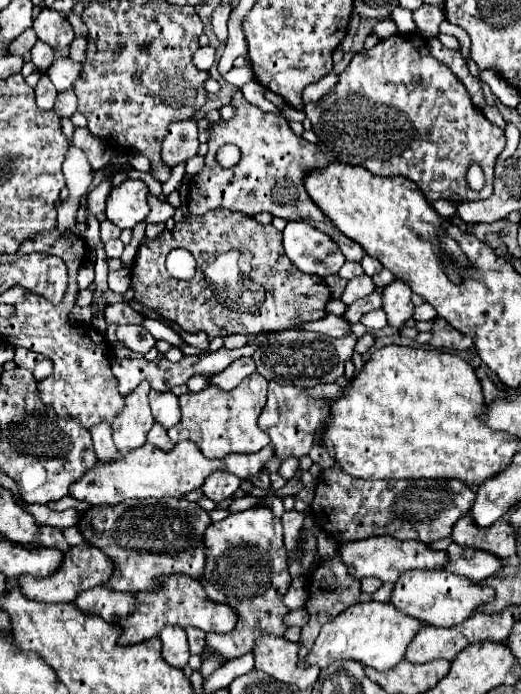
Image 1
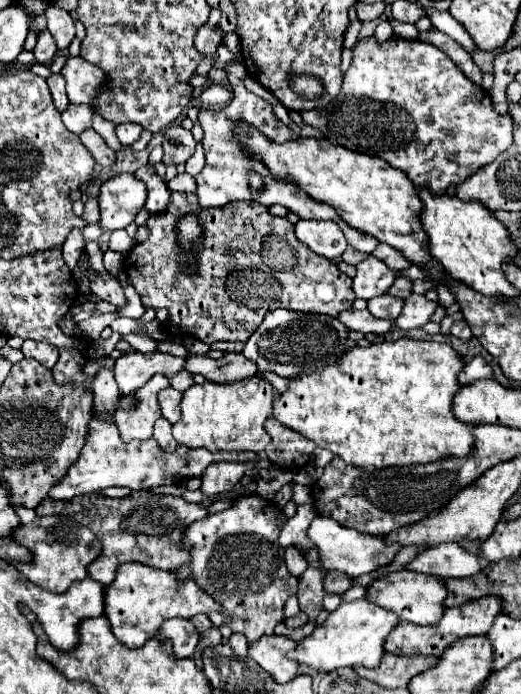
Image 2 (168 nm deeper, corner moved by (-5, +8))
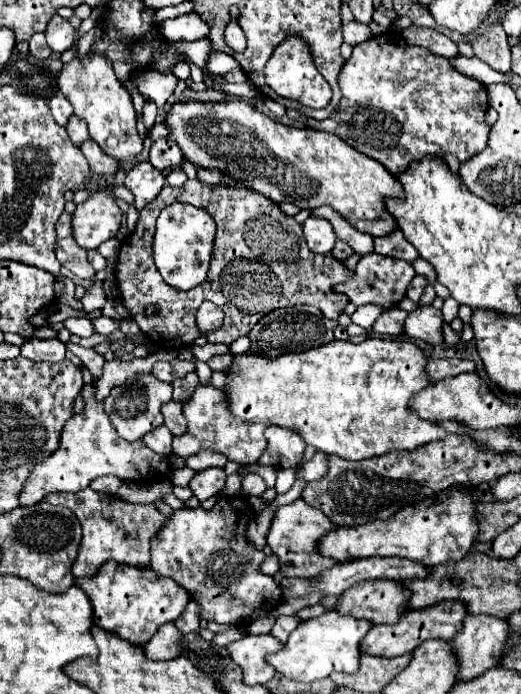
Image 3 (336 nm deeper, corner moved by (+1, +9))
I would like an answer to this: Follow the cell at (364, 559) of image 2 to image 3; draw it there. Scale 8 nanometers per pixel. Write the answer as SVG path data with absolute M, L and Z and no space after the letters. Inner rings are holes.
M300 498L294 500L292 504L278 506L274 510L274 518L266 534L266 542L280 560L280 572L286 578L312 578L322 570L336 566L336 560L324 560L324 556L316 554L316 540L320 540L320 536L324 536L324 532L330 532L332 528L334 524L328 520L328 516L316 512L314 508L308 508L308 504L304 504L304 500Z

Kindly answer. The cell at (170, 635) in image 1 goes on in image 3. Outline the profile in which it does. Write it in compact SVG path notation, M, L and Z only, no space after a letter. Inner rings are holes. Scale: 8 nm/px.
M164 624L160 632L144 644L144 654L150 660L172 660L182 652L182 636L174 624Z

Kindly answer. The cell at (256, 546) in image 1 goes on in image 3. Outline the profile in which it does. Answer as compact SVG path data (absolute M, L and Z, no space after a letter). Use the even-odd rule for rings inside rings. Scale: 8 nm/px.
M222 498L212 510L176 510L150 540L150 568L186 588L190 598L204 608L202 616L206 620L220 624L246 624L272 612L278 606L282 592L272 576L258 572L258 566L264 562L264 552L246 542L250 510L236 514L232 512L232 504L236 504L232 498Z

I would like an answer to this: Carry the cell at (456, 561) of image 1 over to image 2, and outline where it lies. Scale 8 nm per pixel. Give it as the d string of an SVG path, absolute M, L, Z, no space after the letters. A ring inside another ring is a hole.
M442 543L418 555L408 565L408 569L450 579L450 577L472 577L482 571L482 565L478 561L478 555L468 553L464 547L454 543Z

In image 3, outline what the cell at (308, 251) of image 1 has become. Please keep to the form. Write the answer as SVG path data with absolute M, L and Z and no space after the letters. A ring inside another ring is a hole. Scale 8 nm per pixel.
M310 216L302 224L304 236L308 242L308 248L316 254L328 254L336 244L336 234L332 230L332 224L324 218Z

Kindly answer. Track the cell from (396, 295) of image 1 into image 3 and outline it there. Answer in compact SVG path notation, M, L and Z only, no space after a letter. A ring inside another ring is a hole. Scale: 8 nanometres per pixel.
M420 306L418 310L410 312L404 324L404 332L414 340L424 340L426 344L444 344L442 334L442 310L436 310L432 306Z

